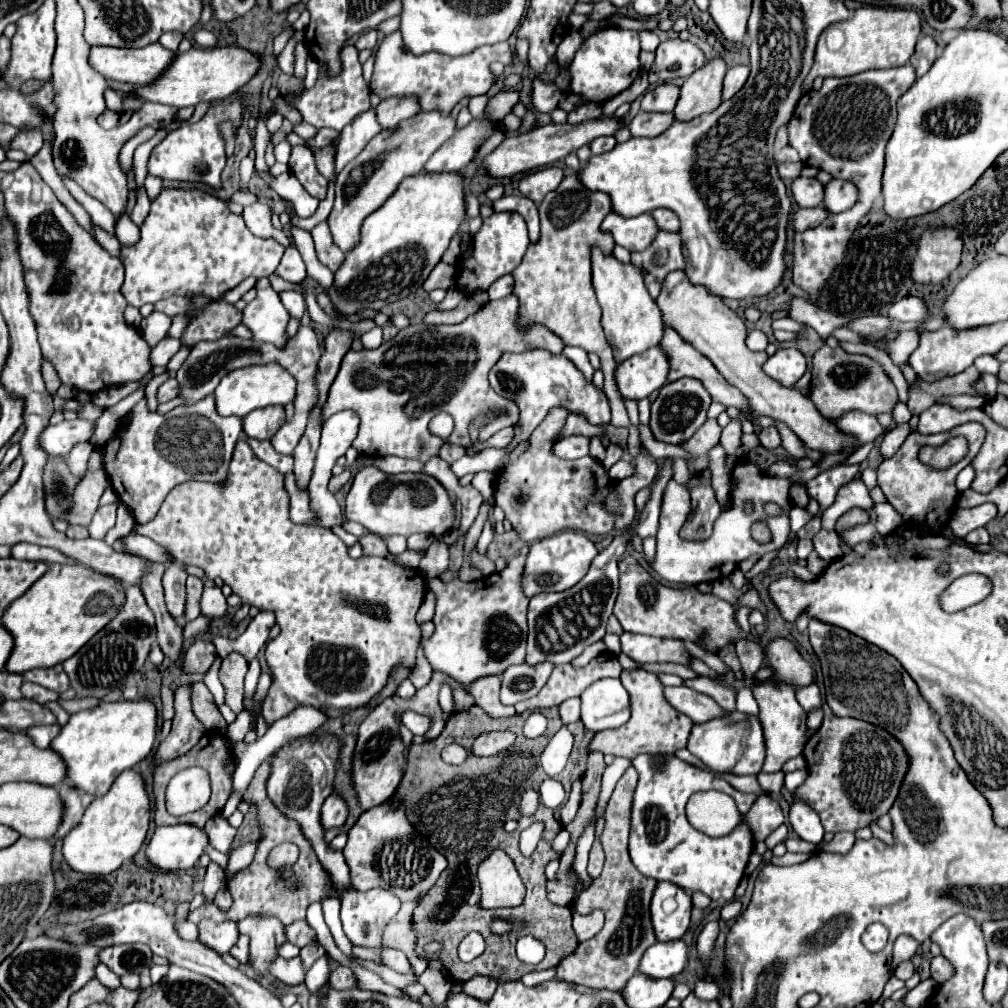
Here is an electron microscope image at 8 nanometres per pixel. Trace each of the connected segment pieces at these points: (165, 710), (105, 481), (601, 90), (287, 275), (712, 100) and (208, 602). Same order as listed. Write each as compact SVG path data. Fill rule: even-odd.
M168 686L162 688L162 720L174 718L174 694Z
M102 468L100 472L86 472L86 478L78 484L74 492L72 508L68 512L68 522L88 526L98 508L98 500L110 485L110 477Z
M612 26L592 34L582 42L570 64L570 74L572 74L570 92L580 94L588 102L596 102L596 104L610 100L612 96L626 90L640 74L638 56L640 56L640 40L638 40L638 32L634 30Z
M296 246L286 248L274 274L292 282L292 284L300 284L306 278L306 266L304 266L304 260L302 260L300 252L296 250Z
M714 58L714 60L708 60L704 68L696 70L692 76L688 76L684 80L684 84L680 86L680 98L678 98L676 108L672 112L674 120L688 122L688 120L694 120L696 116L706 114L706 112L714 112L722 104L722 80L724 80L724 74L726 74L724 60Z
M204 582L204 594L200 600L202 606L202 614L210 616L210 618L220 618L226 614L226 596L222 594L222 590L214 584L214 582Z

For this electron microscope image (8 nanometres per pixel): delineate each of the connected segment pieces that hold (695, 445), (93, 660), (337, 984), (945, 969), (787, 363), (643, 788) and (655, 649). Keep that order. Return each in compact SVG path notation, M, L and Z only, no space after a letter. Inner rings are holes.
M707 419L706 422L696 431L696 433L682 444L684 450L694 454L694 460L688 464L690 472L700 472L706 468L706 452L719 444L722 428L716 419Z
M128 586L126 602L122 604L120 612L72 658L62 662L70 678L70 688L76 690L76 696L94 696L94 698L102 698L116 688L124 688L126 678L138 672L146 662L154 640L156 640L156 626L152 610L148 610L148 604L140 588Z
M339 966L334 970L334 974L330 976L330 984L336 990L344 990L344 988L356 988L356 980L352 976L352 972L346 966Z
M936 956L936 958L932 958L932 978L938 982L938 984L942 984L944 980L948 980L948 978L952 978L952 964L948 964L948 960L944 958L944 956Z
M782 348L766 360L764 372L780 384L794 386L806 372L806 358L796 348Z
M648 754L638 756L632 762L632 766L636 766L640 778L632 800L628 850L638 872L654 880L672 882L682 890L686 890L688 894L704 892L710 900L730 902L734 898L734 892L744 876L744 868L752 854L752 844L754 844L752 834L746 830L746 826L740 826L736 828L736 832L724 838L710 838L688 824L685 807L688 798L694 792L718 790L730 794L738 810L746 814L758 796L742 794L736 788L732 788L726 780L714 776L714 772L690 766L688 762L676 756L668 756L668 764L660 772L656 772L650 766Z
M624 632L620 636L620 650L640 664L646 662L676 662L684 666L690 664L690 654L684 648L682 640L662 640L654 636Z

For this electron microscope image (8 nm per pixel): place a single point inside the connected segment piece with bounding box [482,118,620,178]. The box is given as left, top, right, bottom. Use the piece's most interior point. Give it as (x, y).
(546, 144)

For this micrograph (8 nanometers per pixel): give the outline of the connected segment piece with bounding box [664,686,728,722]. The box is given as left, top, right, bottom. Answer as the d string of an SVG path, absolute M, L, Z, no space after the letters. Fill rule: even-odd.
M666 688L666 700L678 710L684 712L692 722L708 722L712 718L726 716L728 710L722 710L710 696L700 694L692 688Z

